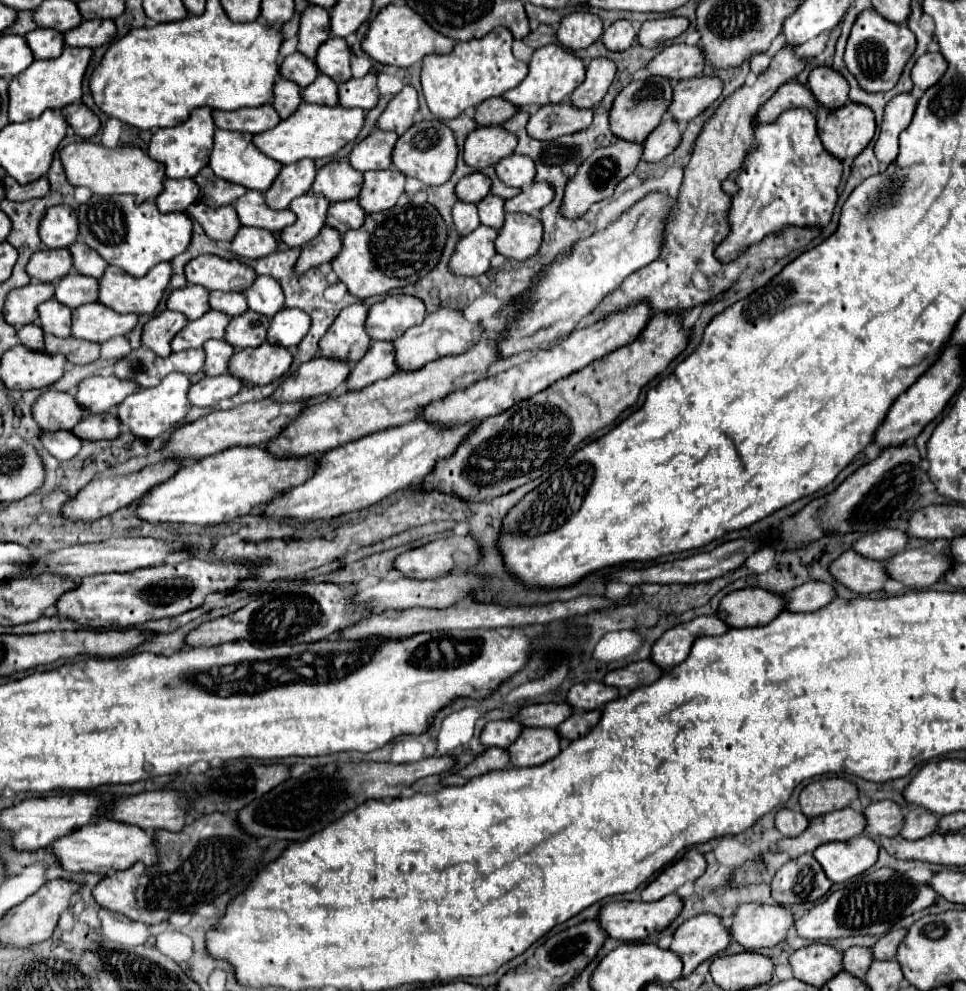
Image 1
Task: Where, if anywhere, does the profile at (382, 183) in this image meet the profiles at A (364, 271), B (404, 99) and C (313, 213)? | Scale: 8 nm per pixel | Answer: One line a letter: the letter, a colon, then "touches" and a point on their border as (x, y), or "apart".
A: touches (382, 211)
B: apart
C: apart

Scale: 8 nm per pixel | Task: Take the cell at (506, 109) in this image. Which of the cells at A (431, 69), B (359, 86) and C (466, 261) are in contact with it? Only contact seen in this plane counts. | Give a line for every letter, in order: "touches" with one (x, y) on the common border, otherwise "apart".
A: touches (488, 98)
B: apart
C: apart

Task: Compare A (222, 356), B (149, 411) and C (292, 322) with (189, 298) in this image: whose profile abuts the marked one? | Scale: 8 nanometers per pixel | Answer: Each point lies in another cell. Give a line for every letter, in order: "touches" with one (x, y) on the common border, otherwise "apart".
A: apart
B: apart
C: apart

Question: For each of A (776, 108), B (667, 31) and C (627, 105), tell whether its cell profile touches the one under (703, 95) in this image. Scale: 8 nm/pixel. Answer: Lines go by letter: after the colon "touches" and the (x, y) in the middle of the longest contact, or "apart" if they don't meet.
A: apart
B: apart
C: touches (671, 100)

